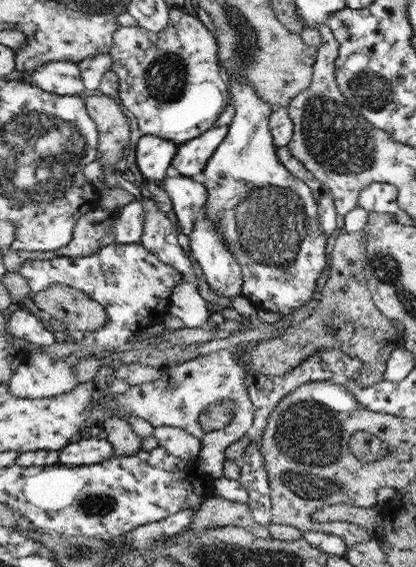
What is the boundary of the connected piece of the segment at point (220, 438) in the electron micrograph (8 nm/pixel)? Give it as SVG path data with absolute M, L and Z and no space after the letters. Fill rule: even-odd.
M230 349L207 352L205 355L164 370L155 382L133 385L126 393L117 394L116 399L120 404L120 412L115 416L125 419L127 415L137 415L146 418L156 428L173 426L196 436L201 445L199 457L196 460L196 463L199 464L197 467L213 479L218 479L223 476L225 460L223 451L237 440L241 440L243 436L250 435L254 424L254 406L244 385L244 378L247 373L248 371L237 365ZM215 380L221 380L223 398L227 396L233 402L233 416L225 428L205 432L199 424L199 416L215 402Z

